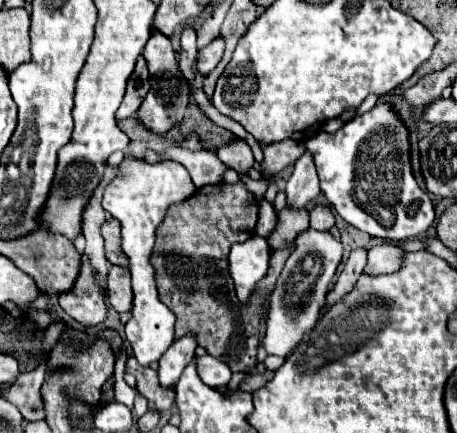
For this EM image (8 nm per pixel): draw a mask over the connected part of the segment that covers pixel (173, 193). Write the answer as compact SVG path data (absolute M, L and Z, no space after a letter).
M124 157L122 165L118 167L118 177L106 187L102 205L106 211L120 221L122 225L122 251L128 257L130 277L132 277L132 291L134 291L134 305L132 317L126 323L126 339L132 345L134 357L140 365L150 365L158 361L162 353L174 341L174 313L164 307L158 299L154 269L150 265L150 253L154 247L154 233L156 227L162 223L168 205L184 201L194 191L194 185L188 177L188 171L176 161L160 161L156 165L148 165L144 161L136 161L132 157Z

